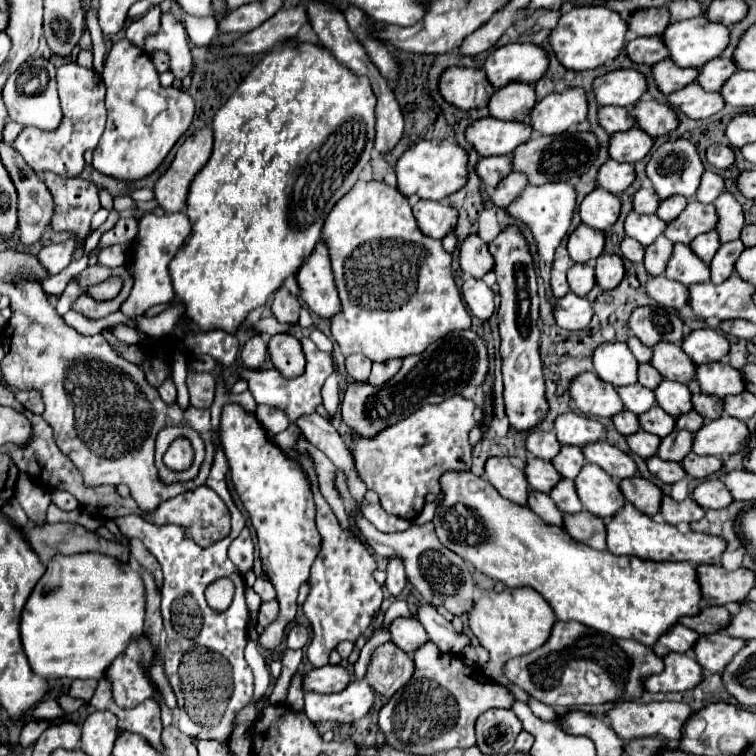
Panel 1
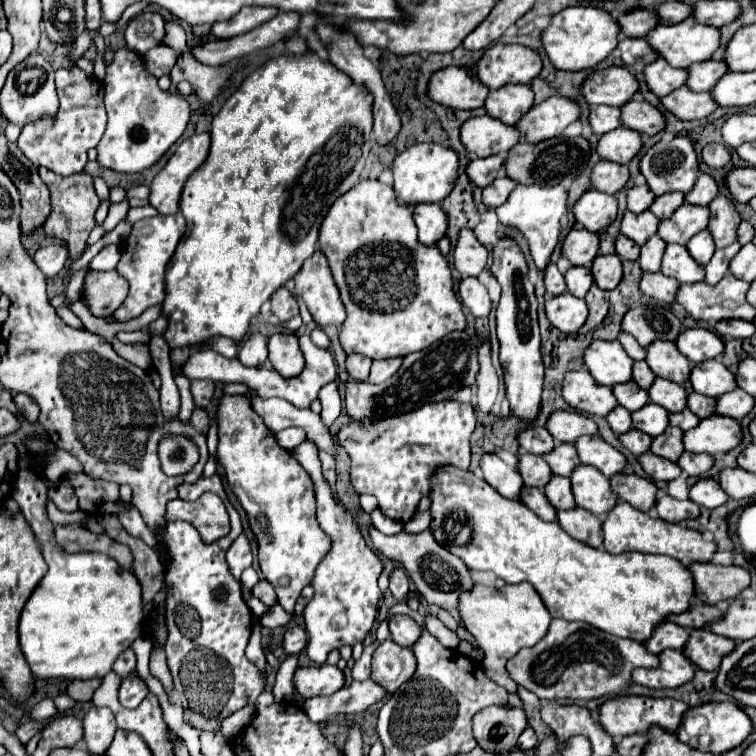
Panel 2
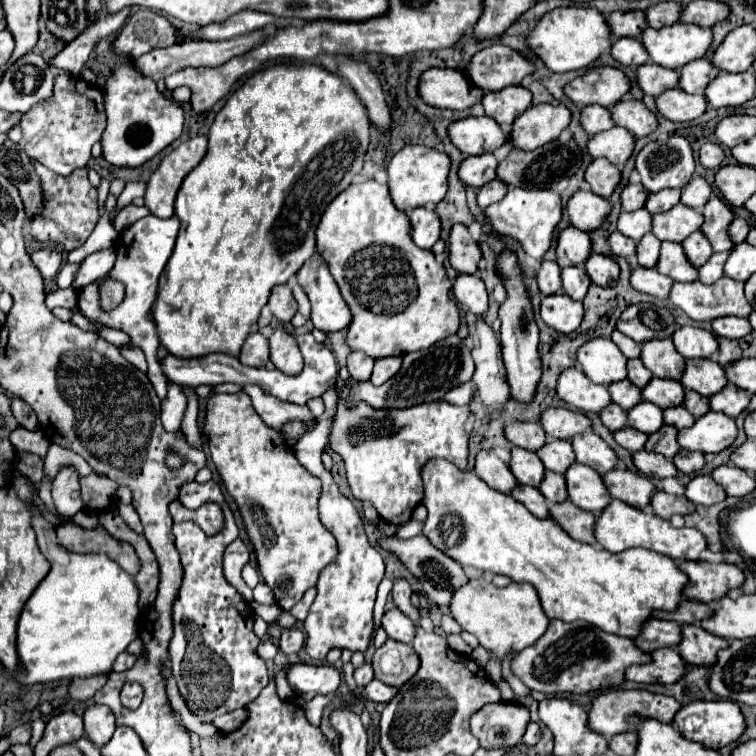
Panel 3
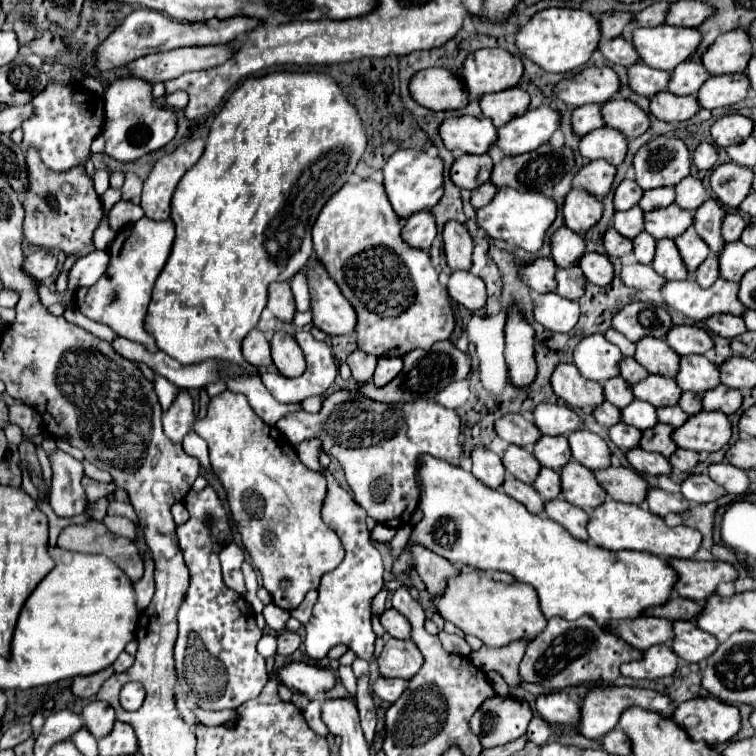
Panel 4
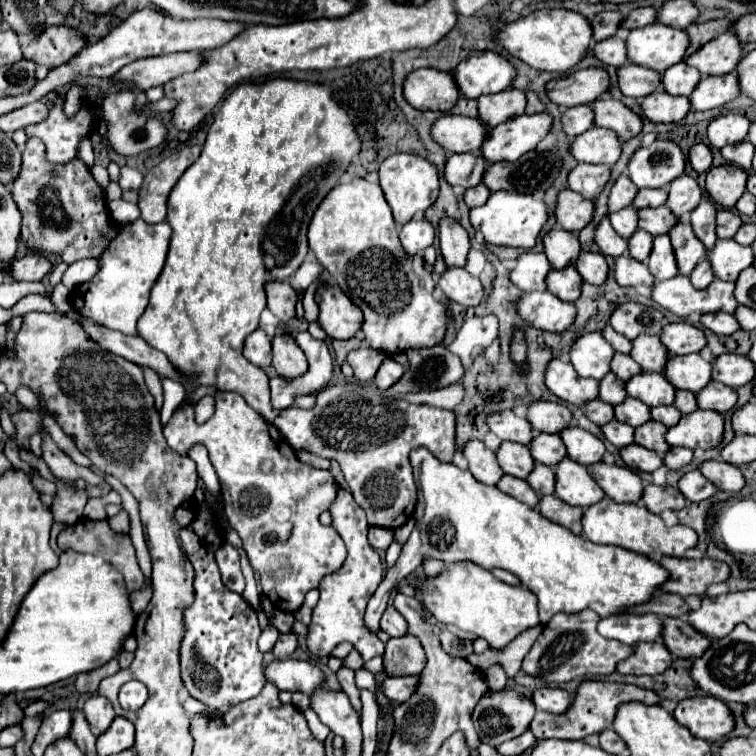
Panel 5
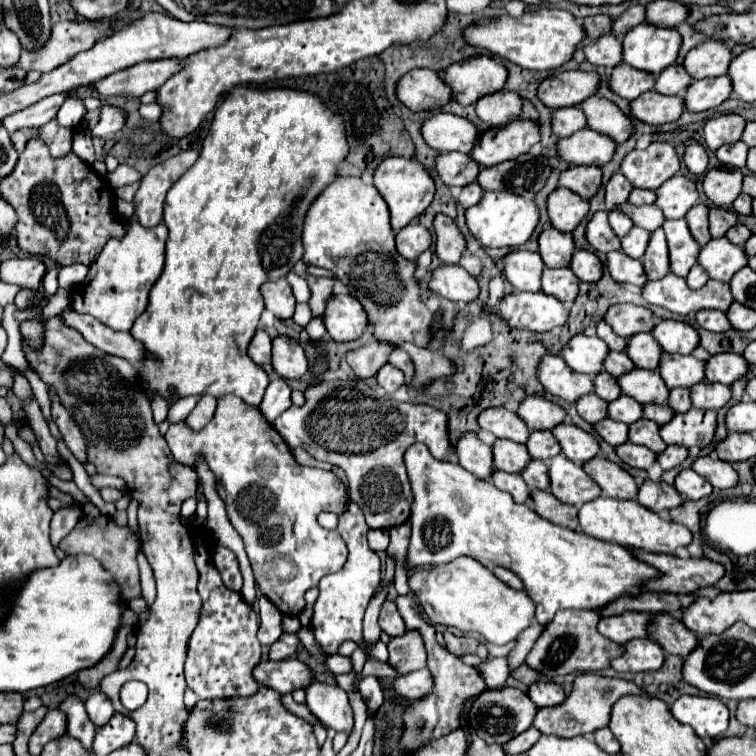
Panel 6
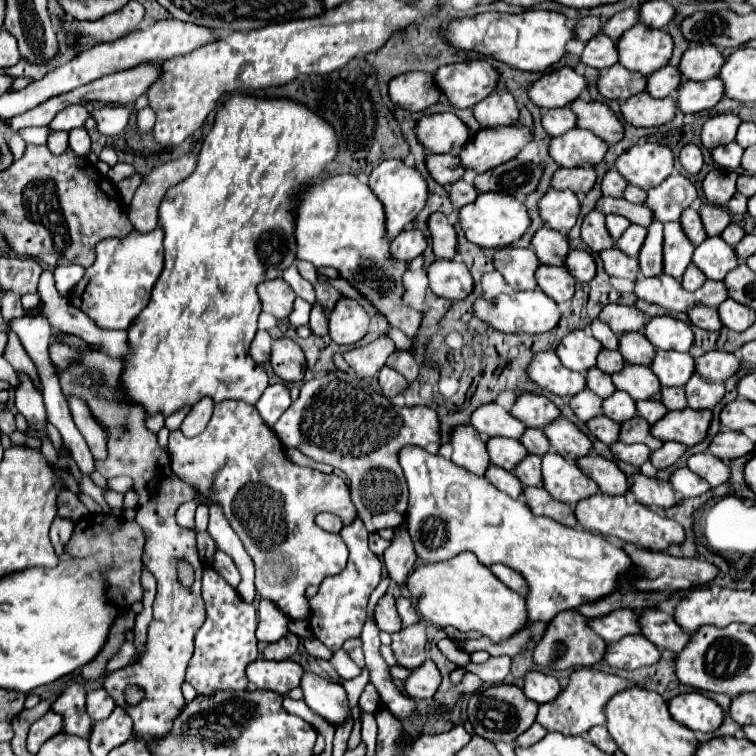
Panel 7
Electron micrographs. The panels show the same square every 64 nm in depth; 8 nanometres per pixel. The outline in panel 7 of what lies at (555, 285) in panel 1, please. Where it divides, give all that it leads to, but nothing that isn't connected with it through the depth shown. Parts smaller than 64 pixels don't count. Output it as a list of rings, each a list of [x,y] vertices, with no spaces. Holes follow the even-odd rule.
[[[500,248],[494,254],[494,266],[504,276],[504,280],[516,290],[534,290],[536,288],[536,268],[540,260],[534,250],[526,248]]]

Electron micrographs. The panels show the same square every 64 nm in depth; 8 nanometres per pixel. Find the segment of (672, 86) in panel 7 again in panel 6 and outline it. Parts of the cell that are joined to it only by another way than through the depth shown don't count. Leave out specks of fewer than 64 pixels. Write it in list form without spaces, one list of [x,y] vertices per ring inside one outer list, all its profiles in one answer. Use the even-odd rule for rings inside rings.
[[[682,64],[668,66],[658,78],[654,90],[660,94],[682,94],[692,84],[692,76],[684,70]]]

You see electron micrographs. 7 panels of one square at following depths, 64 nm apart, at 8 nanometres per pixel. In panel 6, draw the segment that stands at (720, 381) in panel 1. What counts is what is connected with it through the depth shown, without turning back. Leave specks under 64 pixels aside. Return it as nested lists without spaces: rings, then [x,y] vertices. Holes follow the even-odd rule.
[[[664,352],[658,370],[668,388],[692,388],[706,380],[704,360],[698,360],[692,354],[676,356]]]

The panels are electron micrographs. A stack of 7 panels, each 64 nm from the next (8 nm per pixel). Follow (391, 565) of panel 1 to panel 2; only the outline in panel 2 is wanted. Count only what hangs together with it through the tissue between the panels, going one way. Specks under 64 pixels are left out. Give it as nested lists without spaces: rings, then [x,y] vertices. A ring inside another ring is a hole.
[[[394,568],[390,572],[390,586],[388,590],[392,592],[392,596],[396,600],[406,600],[408,598],[408,576],[404,572],[404,568]]]

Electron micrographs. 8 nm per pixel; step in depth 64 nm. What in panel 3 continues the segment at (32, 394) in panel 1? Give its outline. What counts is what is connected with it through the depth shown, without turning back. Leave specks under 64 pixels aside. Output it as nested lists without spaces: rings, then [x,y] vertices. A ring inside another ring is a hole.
[[[12,398],[12,412],[14,412],[14,418],[16,418],[26,430],[38,430],[36,412],[34,412],[22,398]]]

